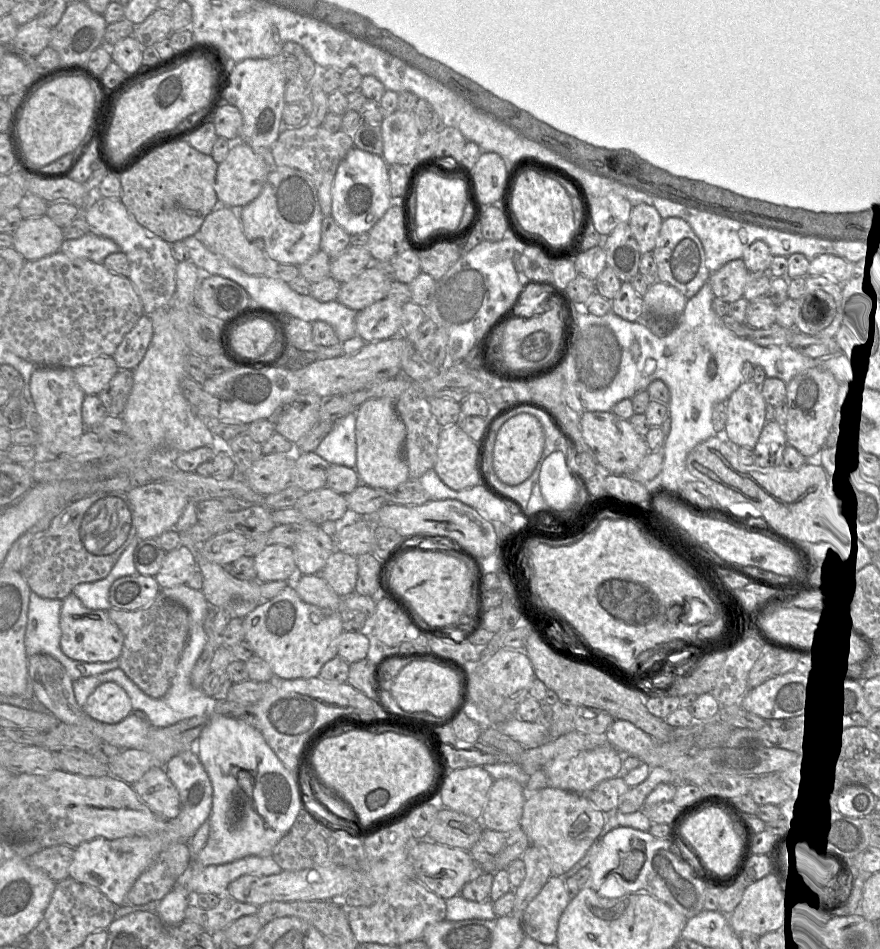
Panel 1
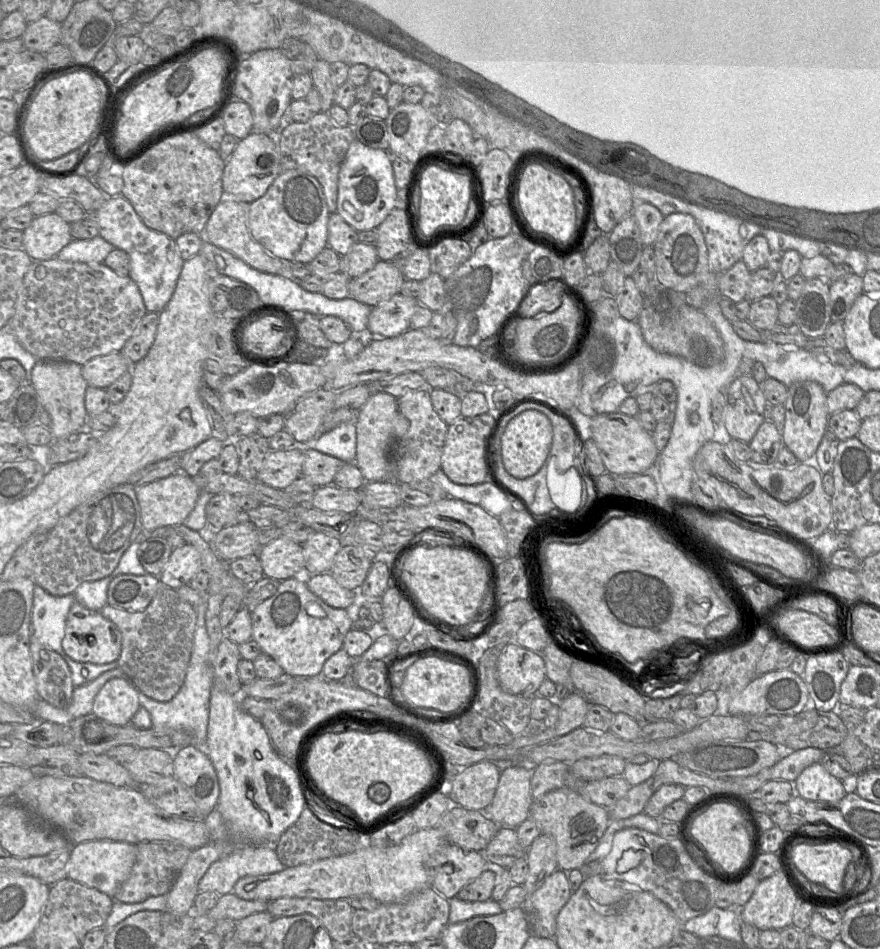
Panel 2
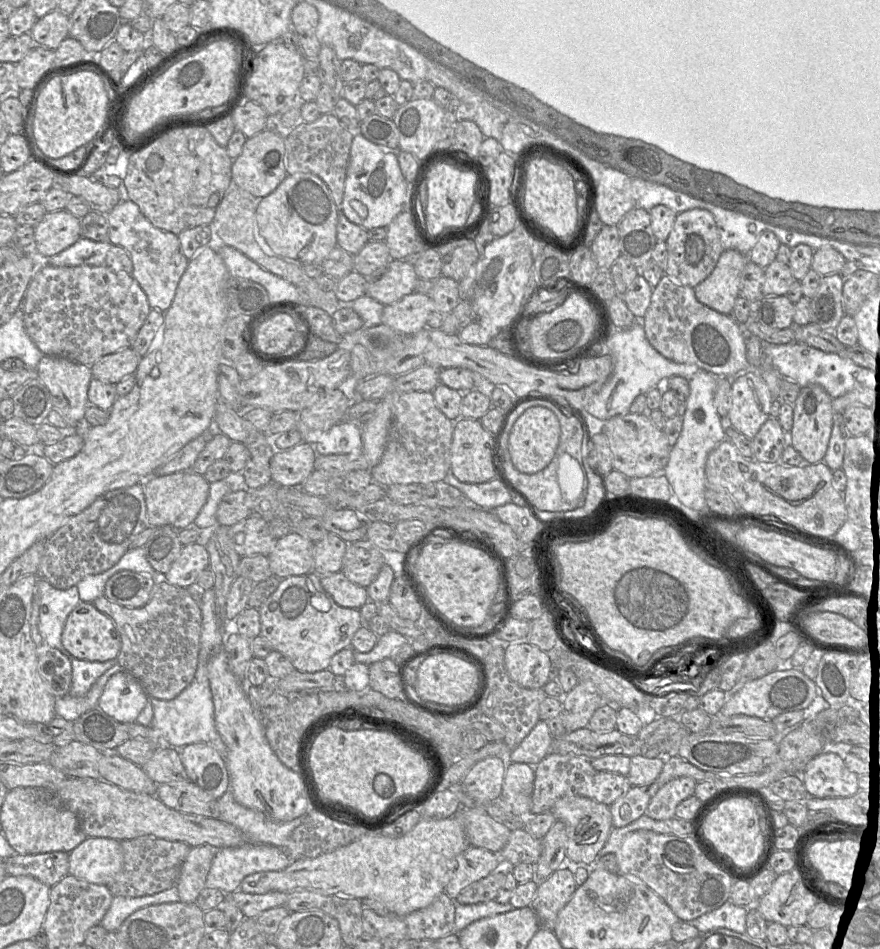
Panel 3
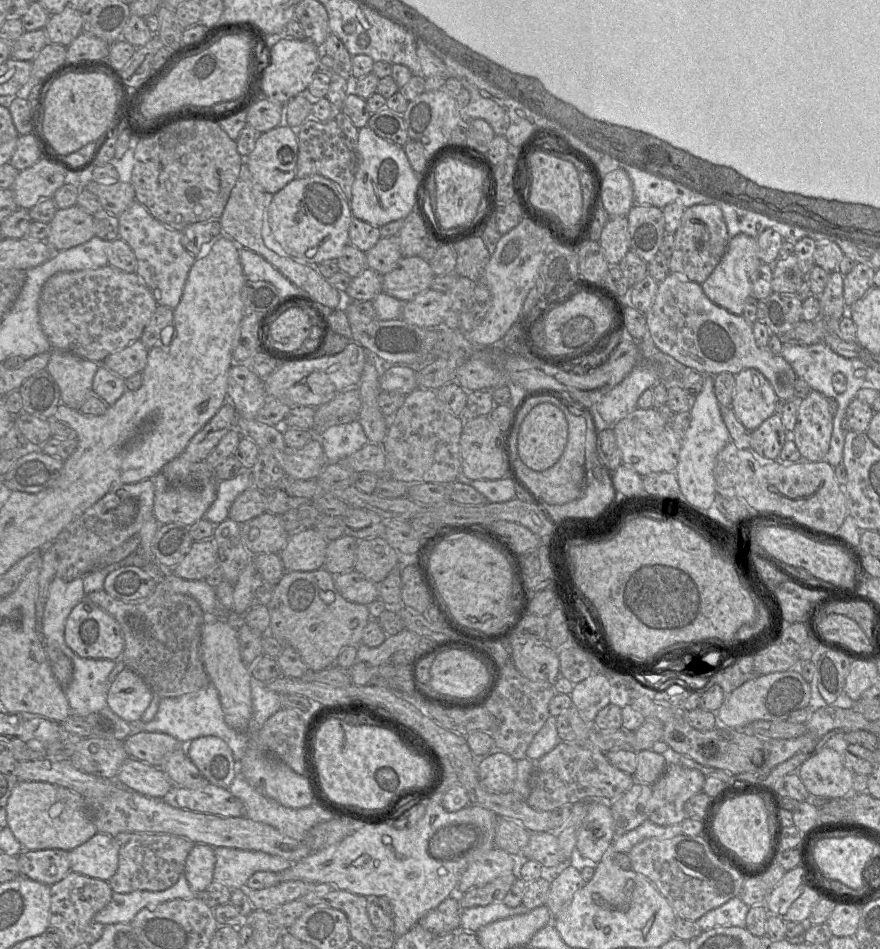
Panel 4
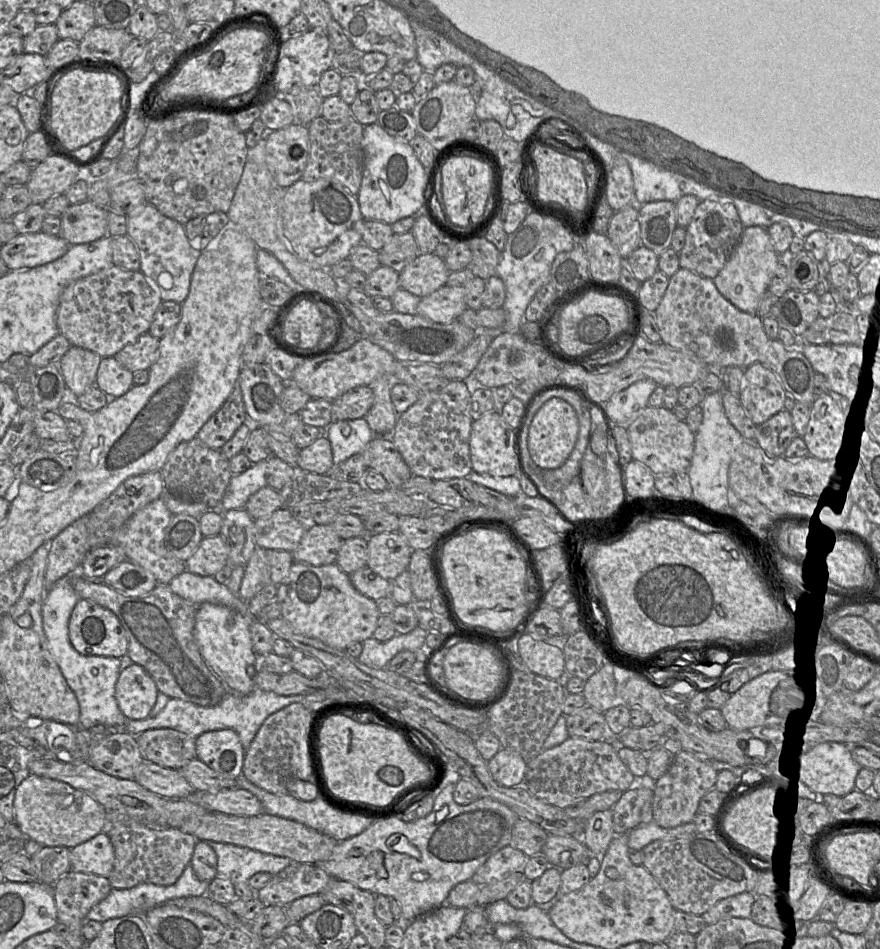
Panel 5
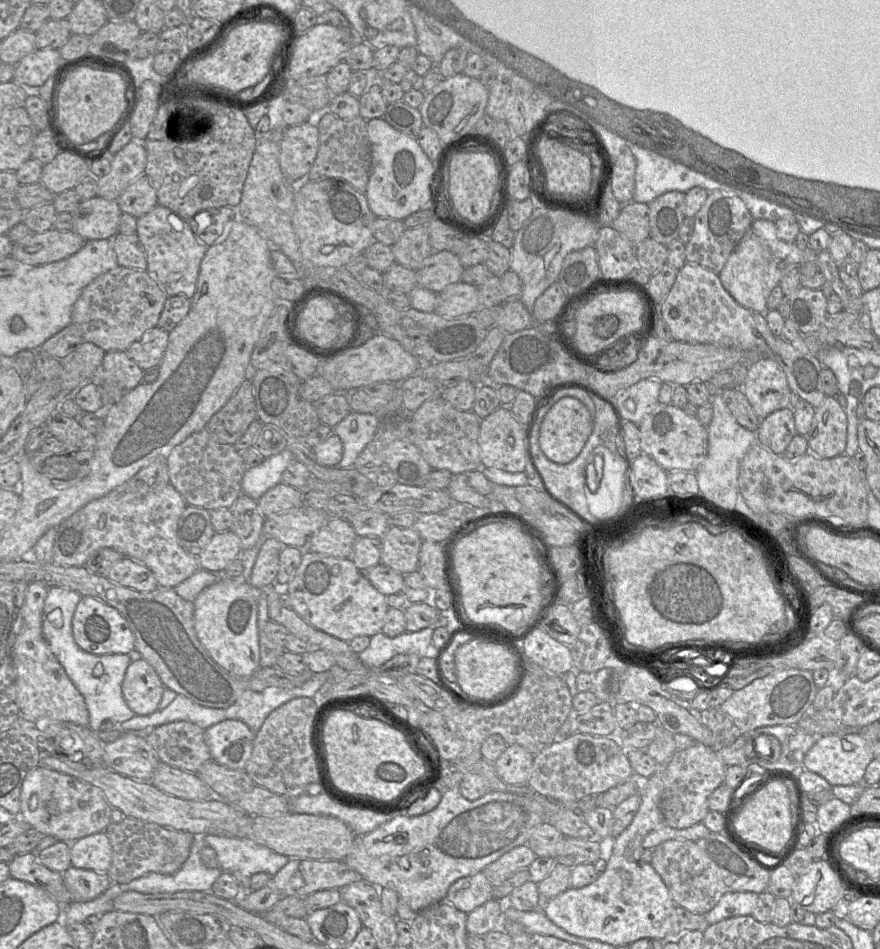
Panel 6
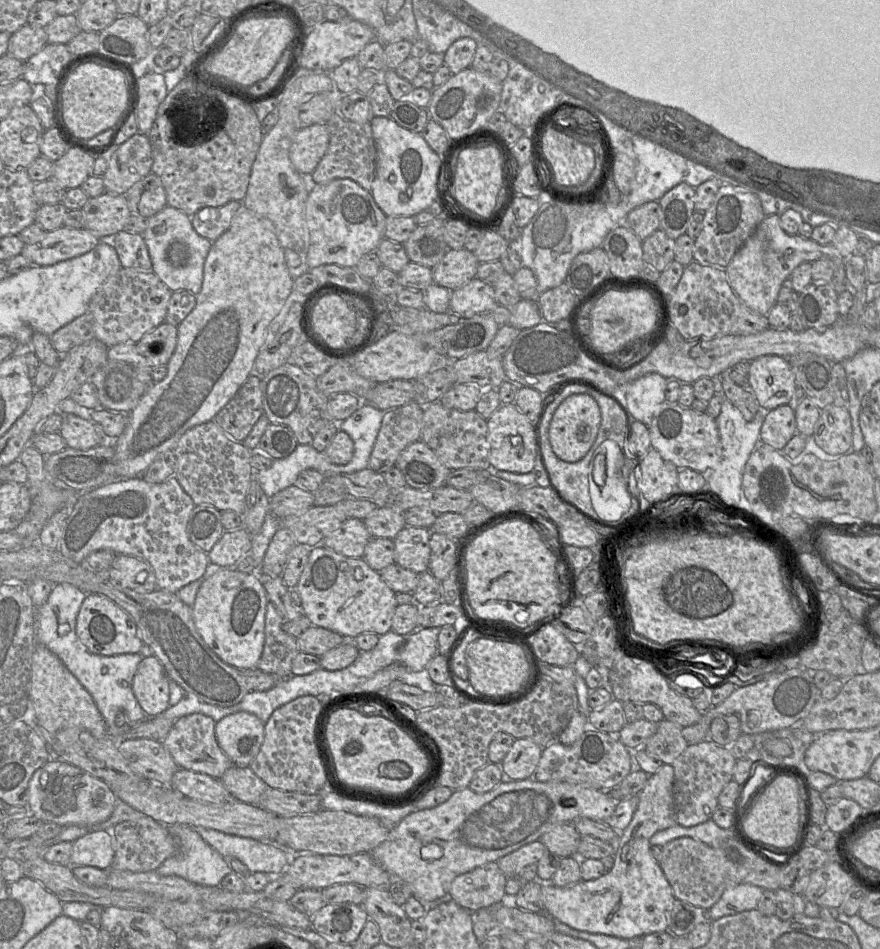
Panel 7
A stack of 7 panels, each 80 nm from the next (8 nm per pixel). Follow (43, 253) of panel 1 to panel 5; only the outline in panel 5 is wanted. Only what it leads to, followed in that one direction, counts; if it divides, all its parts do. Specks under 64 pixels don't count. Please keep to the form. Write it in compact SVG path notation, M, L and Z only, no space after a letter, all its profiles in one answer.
M86 200L70 205L60 216L61 229L58 234L70 245L95 241L107 235L109 210Z

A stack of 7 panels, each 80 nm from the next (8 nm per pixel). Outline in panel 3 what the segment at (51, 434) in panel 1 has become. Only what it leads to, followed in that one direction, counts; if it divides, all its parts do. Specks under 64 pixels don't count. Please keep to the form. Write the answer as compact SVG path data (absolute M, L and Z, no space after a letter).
M44 355L37 367L37 377L46 385L51 397L52 406L64 419L67 428L73 429L84 418L88 401L88 388L93 378L91 366L75 362L71 359Z

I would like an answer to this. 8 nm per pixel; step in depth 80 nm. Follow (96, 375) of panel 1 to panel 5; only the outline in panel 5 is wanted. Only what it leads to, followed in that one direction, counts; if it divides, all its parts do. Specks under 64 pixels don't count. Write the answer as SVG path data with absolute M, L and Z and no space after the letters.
M143 333L113 357L131 372L148 370L159 358L159 342L159 338Z

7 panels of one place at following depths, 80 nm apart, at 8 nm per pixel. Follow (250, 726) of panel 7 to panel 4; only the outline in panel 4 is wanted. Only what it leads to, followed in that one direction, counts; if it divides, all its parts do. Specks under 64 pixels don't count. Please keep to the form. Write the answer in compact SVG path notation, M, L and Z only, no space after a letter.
M205 736L186 744L186 754L209 784L229 788L238 774L238 762L229 745L216 736Z

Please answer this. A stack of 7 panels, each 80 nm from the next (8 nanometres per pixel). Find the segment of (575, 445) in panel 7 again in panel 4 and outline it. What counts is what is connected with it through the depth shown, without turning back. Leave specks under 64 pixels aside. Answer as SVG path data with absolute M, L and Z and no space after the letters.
M544 402L533 407L523 419L517 436L517 451L527 467L535 471L543 471L559 460L567 441L568 422L565 413L558 406Z

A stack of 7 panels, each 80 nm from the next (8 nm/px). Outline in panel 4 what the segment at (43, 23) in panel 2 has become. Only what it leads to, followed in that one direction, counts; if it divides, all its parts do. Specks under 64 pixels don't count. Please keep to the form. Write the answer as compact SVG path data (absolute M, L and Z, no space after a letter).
M68 5L62 12L51 15L44 29L50 43L69 46L83 32L82 12Z

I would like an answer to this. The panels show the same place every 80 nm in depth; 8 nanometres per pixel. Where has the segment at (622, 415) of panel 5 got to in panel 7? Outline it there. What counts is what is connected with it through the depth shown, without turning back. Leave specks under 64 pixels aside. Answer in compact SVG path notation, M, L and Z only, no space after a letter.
M652 373L610 393L632 419L649 425L656 409L665 402L668 381L667 378Z

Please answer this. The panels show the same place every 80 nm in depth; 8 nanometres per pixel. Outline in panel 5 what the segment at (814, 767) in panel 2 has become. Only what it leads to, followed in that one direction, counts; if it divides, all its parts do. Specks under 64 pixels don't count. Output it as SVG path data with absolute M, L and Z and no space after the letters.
M818 742L817 745L814 747L814 749L808 754L806 759L802 762L801 773L807 780L809 784L809 789L811 789L813 794L835 795L835 796L841 797L850 793L851 791L855 789L855 780L861 767L852 758L852 755L851 755L852 745L857 745L857 744L844 744L840 742Z

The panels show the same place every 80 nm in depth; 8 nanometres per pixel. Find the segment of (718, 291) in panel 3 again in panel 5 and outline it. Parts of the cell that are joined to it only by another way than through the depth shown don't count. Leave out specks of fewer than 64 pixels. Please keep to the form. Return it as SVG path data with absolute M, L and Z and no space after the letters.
M751 226L741 237L726 263L713 279L718 291L739 310L756 314L759 302L778 271L781 256L775 251L767 228Z

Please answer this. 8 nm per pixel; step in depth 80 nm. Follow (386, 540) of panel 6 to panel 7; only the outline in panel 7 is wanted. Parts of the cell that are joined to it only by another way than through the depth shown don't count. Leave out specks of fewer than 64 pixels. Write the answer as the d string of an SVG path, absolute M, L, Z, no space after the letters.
M403 528L393 539L395 563L417 574L428 571L431 555L430 536L430 528Z

